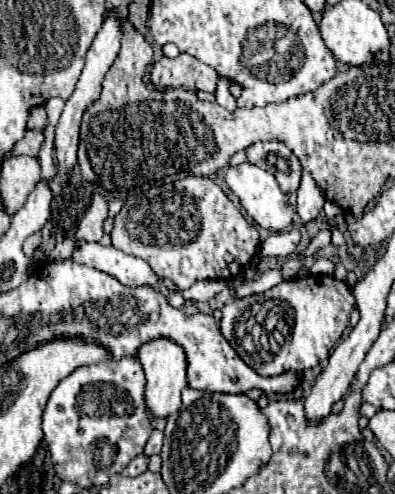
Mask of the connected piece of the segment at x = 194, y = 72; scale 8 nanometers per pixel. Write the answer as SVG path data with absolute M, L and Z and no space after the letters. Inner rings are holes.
M187 53L175 59L163 56L150 66L151 82L161 88L183 88L191 91L215 93L217 71Z

